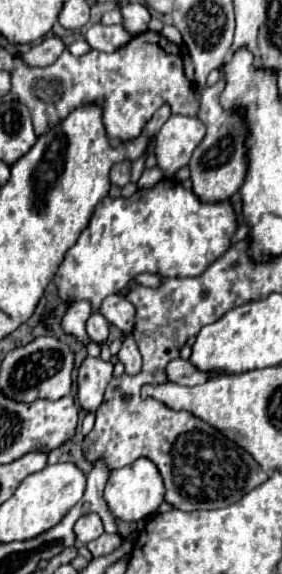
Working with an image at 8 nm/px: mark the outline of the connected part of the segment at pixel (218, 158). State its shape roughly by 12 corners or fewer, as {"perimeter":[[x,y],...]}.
{"perimeter":[[224,81],[196,89],[206,135],[190,157],[192,191],[228,201],[246,177],[246,123],[224,111]]}

